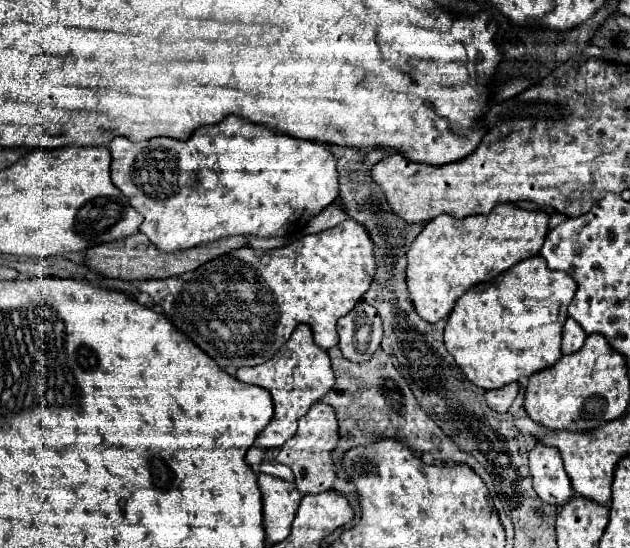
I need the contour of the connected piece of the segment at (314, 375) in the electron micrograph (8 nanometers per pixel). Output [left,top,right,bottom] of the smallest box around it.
[236,324,334,448]

